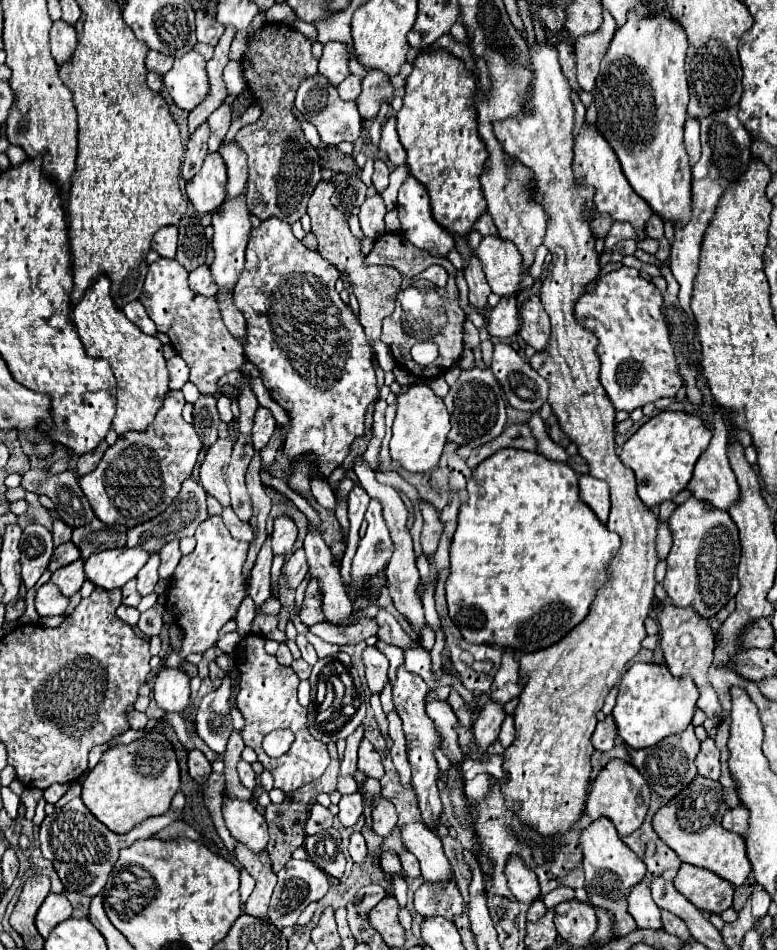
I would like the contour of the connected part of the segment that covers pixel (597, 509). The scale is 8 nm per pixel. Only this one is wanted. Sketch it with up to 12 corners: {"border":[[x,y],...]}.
{"border":[[580,475],[580,501],[594,511],[600,523],[610,513],[606,483]]}

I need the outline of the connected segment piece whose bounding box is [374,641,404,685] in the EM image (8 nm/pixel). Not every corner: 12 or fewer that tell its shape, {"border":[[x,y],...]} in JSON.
{"border":[[384,641],[374,645],[389,661],[388,678],[392,685],[394,671],[404,663],[402,649]]}

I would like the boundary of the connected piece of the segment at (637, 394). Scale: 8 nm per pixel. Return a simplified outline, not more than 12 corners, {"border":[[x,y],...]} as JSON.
{"border":[[620,267],[582,295],[600,383],[632,413],[682,387],[662,293]]}

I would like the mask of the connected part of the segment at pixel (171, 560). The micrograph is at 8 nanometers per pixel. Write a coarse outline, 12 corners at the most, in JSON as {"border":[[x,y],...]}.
{"border":[[178,539],[160,551],[160,577],[170,579],[182,557]]}

